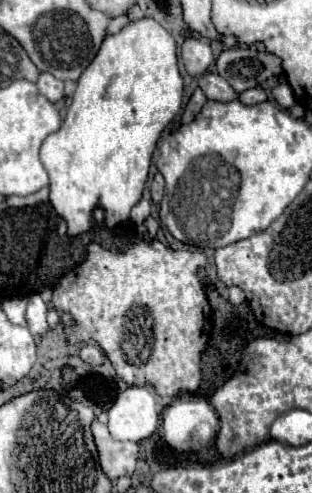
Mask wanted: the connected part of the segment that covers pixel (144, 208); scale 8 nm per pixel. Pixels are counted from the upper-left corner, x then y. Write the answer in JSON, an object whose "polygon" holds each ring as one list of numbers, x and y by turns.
{"polygon":[[145,199,140,200,140,204,134,206,134,210,130,212,130,221,138,226,146,220,151,214,151,202]]}

